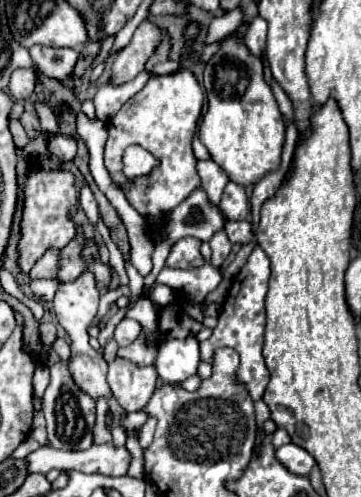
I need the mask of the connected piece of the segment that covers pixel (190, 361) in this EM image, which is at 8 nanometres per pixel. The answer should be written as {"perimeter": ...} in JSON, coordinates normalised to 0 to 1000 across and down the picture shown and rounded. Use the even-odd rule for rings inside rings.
{"perimeter":[[[482,682],[443,694],[443,710],[432,722],[432,742],[443,763],[471,775],[499,775],[521,759],[548,751],[554,710],[548,710],[548,682]]]}

